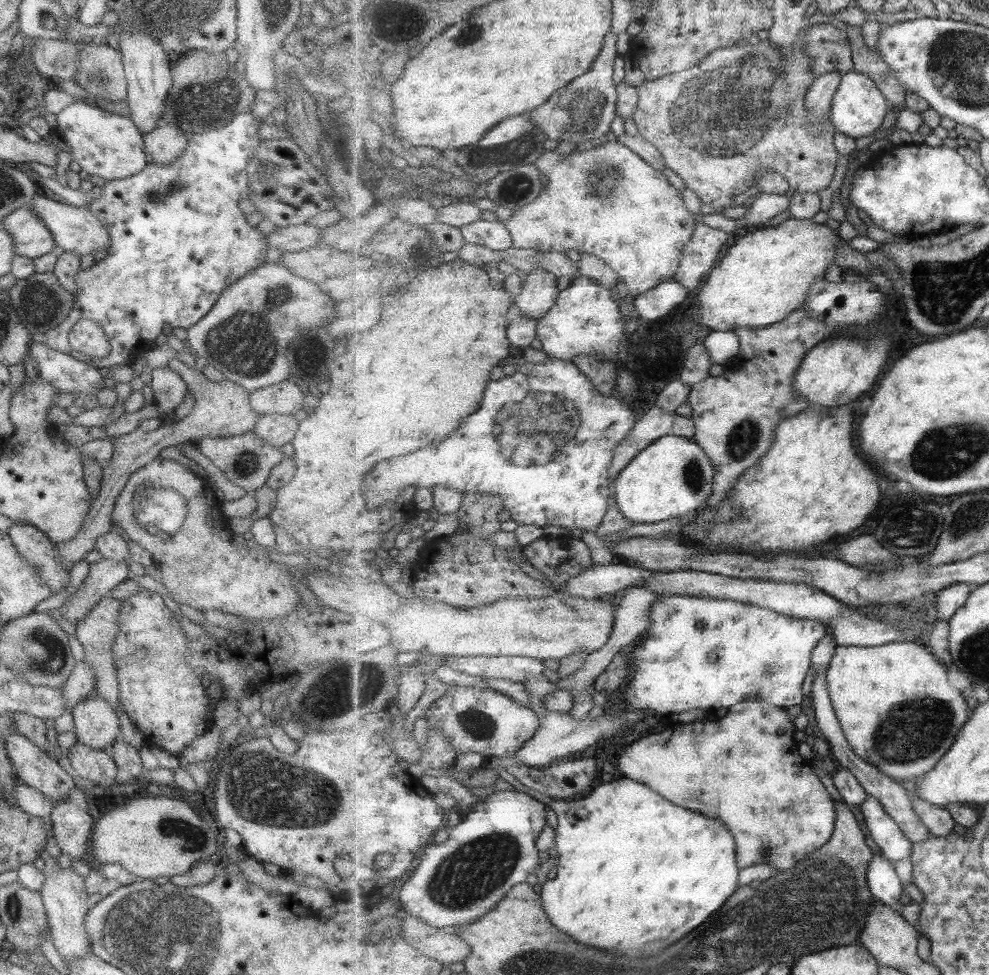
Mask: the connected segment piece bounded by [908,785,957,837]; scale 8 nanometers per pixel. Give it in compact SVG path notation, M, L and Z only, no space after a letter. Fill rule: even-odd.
M908 785L910 791L910 799L914 801L914 809L918 811L918 815L924 819L926 826L930 828L930 831L933 832L933 835L938 837L948 837L952 834L955 834L956 830L956 819L952 815L950 809L945 809L932 802L926 802L922 800L920 796L916 796L916 792L911 790L911 787Z

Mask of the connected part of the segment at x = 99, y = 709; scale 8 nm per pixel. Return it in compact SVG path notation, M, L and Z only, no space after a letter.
M98 694L84 698L70 712L78 743L104 751L120 738L117 712Z

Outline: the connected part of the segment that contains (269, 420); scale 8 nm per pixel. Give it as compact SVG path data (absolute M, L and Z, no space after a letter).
M263 414L254 426L254 433L264 439L266 443L275 447L282 447L290 443L296 436L299 421L292 415L286 414Z

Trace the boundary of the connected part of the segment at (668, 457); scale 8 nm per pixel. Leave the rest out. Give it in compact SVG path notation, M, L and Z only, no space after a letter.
M674 434L660 438L642 451L614 482L613 489L628 518L652 524L706 507L715 493L716 473L715 462L703 446L695 439Z

